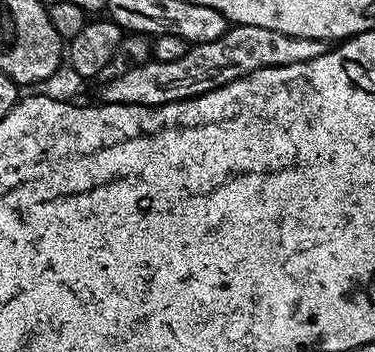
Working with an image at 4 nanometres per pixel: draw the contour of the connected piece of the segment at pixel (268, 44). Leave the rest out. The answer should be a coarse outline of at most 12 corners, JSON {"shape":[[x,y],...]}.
{"shape":[[232,25],[176,61],[147,61],[104,87],[105,103],[157,107],[263,67],[305,63],[323,39]]}

